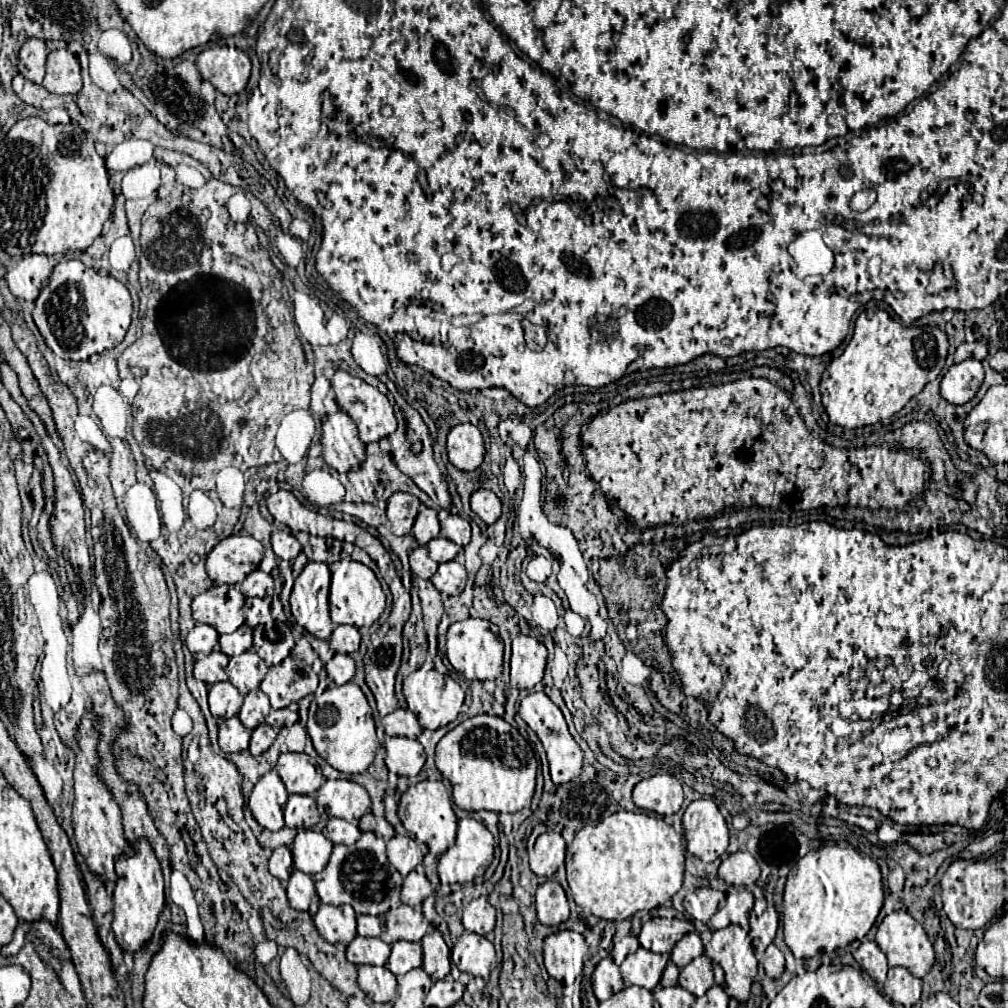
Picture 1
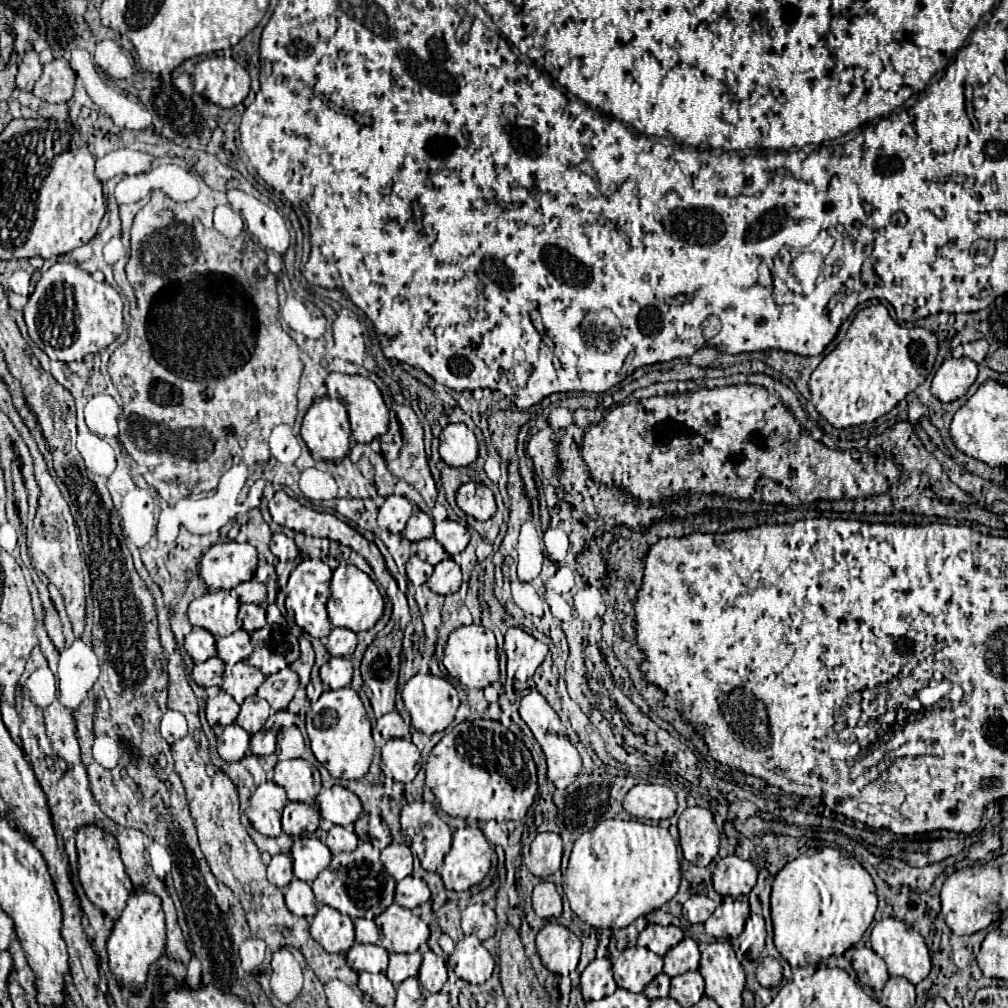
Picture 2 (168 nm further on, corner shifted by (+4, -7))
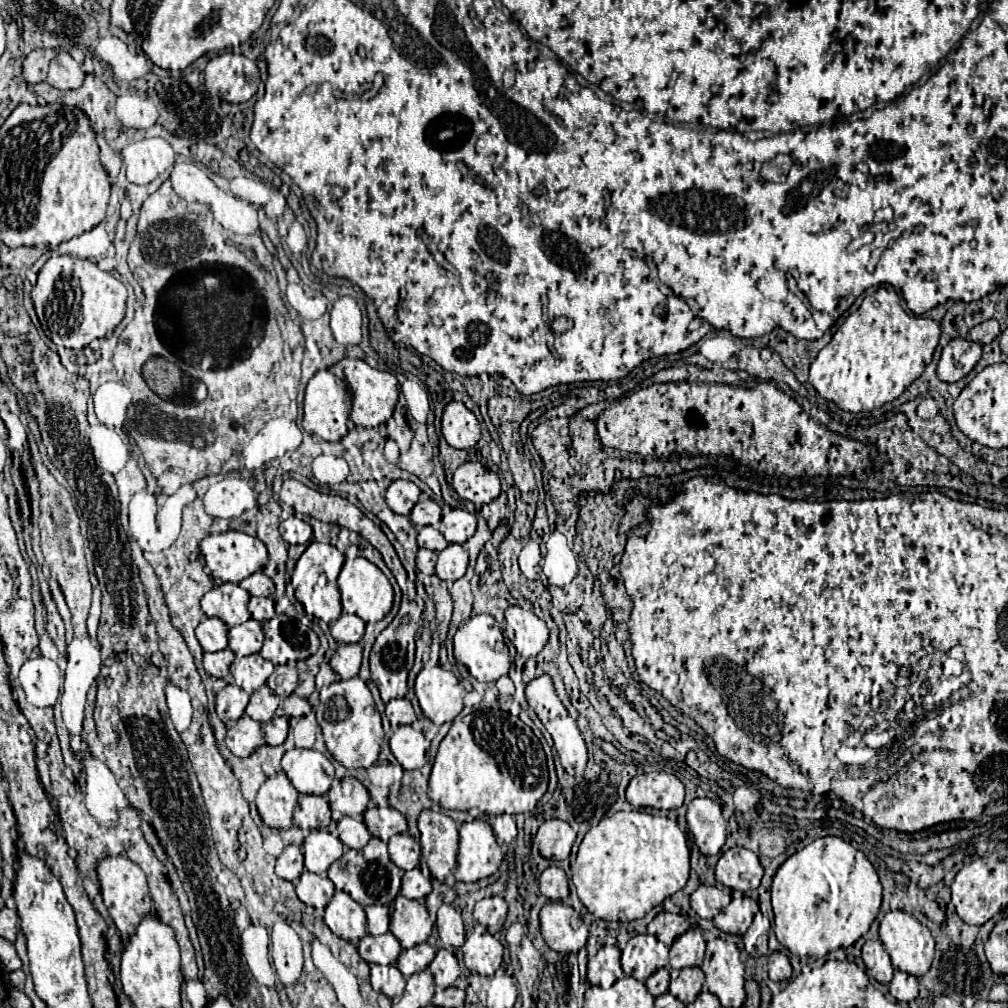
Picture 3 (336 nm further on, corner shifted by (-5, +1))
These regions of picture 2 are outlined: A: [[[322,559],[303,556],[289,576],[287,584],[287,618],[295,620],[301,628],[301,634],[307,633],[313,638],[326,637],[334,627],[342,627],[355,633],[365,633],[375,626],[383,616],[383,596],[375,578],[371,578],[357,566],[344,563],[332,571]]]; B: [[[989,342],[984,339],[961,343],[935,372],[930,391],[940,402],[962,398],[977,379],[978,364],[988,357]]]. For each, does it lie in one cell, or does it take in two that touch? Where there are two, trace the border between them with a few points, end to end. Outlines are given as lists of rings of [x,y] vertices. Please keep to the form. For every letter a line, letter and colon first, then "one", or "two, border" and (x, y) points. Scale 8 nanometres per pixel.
A: two, border (332, 571), (329, 584), (330, 596), (326, 601), (325, 607), (328, 619), (333, 627)
B: two, border (951, 356), (970, 357), (977, 364)

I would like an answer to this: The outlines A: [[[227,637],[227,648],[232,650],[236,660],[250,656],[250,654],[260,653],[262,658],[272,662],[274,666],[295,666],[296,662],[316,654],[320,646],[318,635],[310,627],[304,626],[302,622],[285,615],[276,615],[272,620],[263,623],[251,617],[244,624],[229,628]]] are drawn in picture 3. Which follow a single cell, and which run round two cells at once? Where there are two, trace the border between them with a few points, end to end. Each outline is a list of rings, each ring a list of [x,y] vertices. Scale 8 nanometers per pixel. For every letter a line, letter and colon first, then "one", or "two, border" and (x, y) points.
A: two, border (262, 623), (261, 627), (264, 638), (258, 650), (259, 652)

